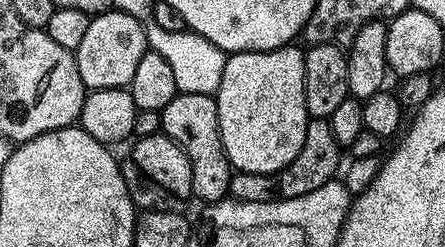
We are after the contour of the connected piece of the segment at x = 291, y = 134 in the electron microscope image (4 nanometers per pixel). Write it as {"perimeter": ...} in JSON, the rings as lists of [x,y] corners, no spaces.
{"perimeter":[[[287,46],[268,50],[267,52],[235,52],[227,55],[224,66],[224,78],[220,78],[220,86],[216,93],[218,102],[218,121],[220,122],[220,138],[224,142],[226,157],[234,172],[247,172],[272,176],[288,166],[296,154],[300,154],[300,146],[304,146],[304,134],[308,113],[304,98],[304,58],[305,51],[298,46]]]}

